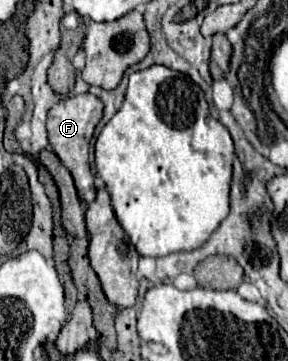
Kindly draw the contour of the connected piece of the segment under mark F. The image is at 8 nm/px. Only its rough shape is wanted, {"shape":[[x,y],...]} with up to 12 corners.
{"shape":[[94,94],[48,112],[50,148],[72,172],[78,196],[96,198],[88,140],[102,120]]}

